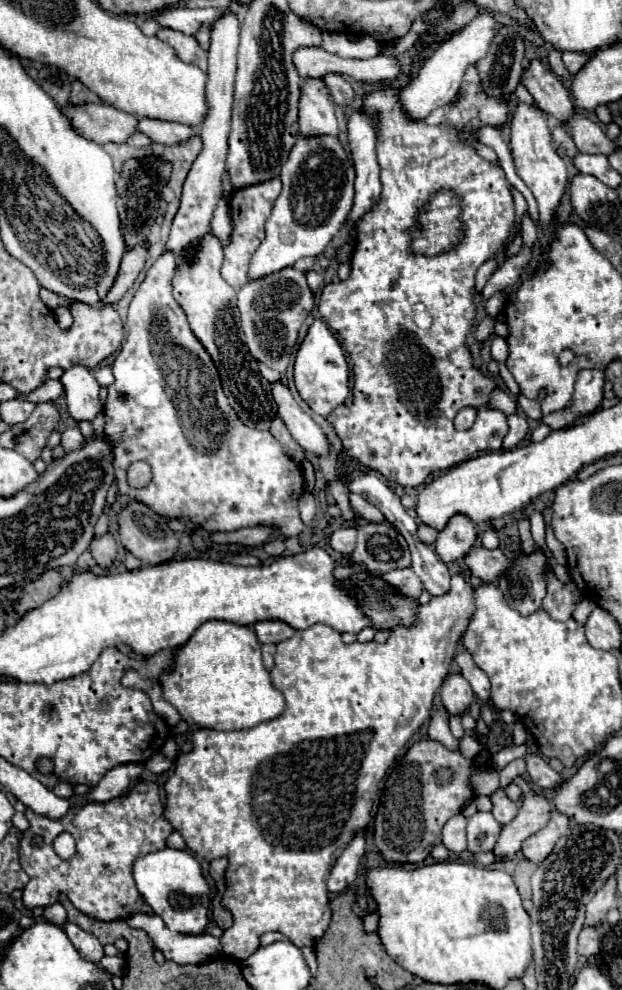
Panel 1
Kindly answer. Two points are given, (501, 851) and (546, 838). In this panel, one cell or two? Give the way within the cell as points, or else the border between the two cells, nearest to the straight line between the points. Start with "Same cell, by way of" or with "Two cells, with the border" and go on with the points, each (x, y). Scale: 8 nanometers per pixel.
Two cells, with the border (520, 856), (522, 844), (532, 834), (544, 828), (554, 810)

